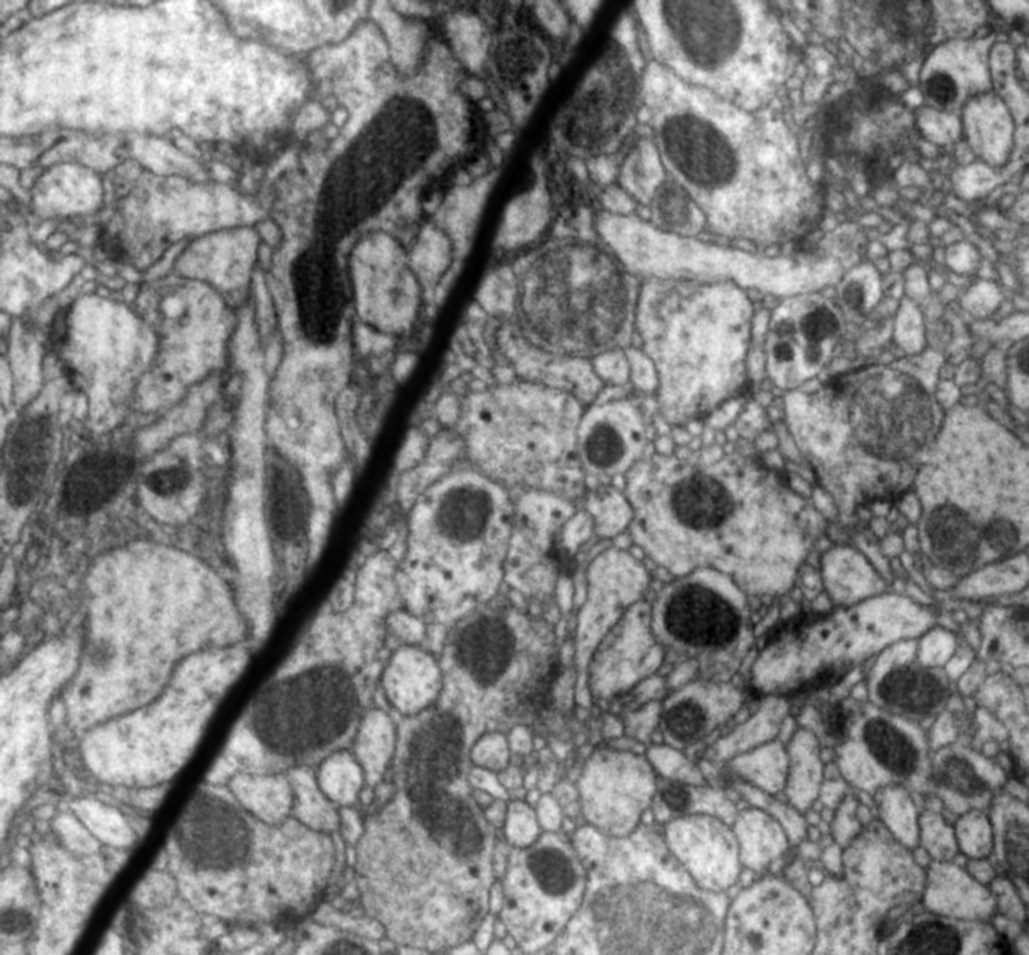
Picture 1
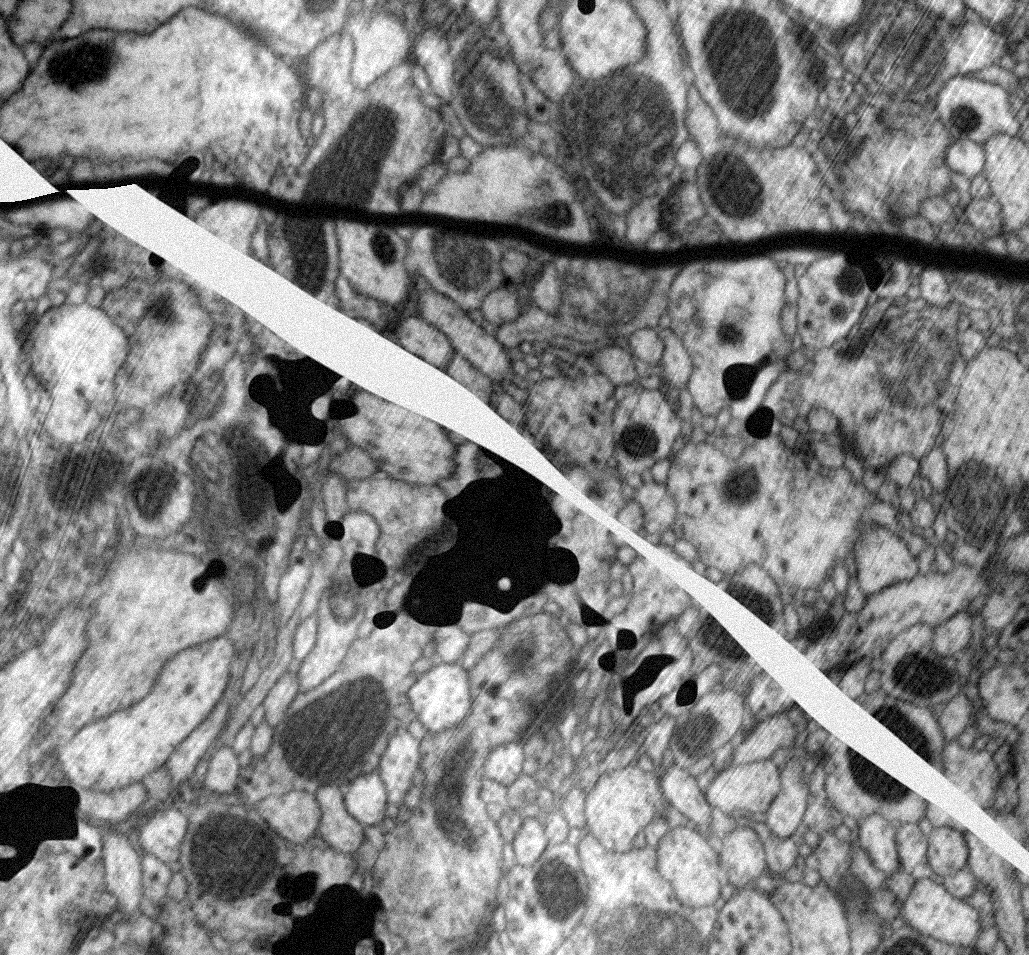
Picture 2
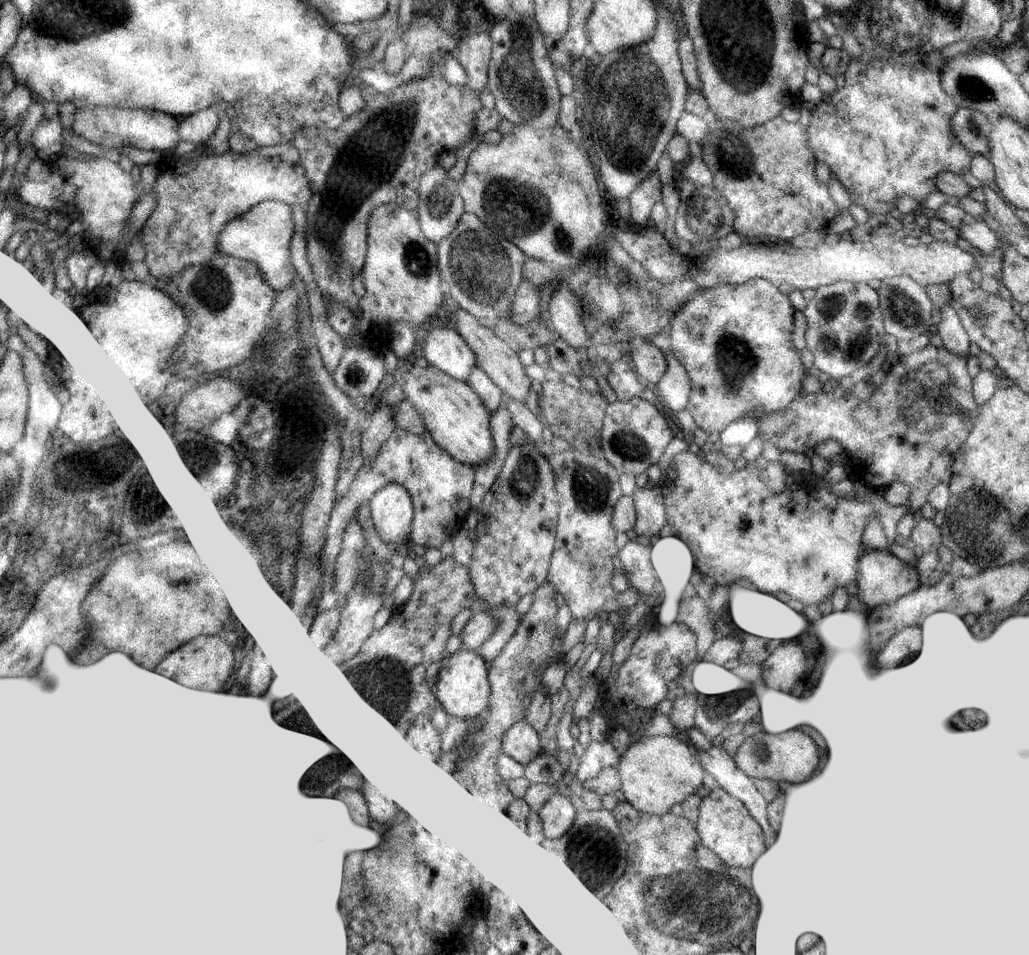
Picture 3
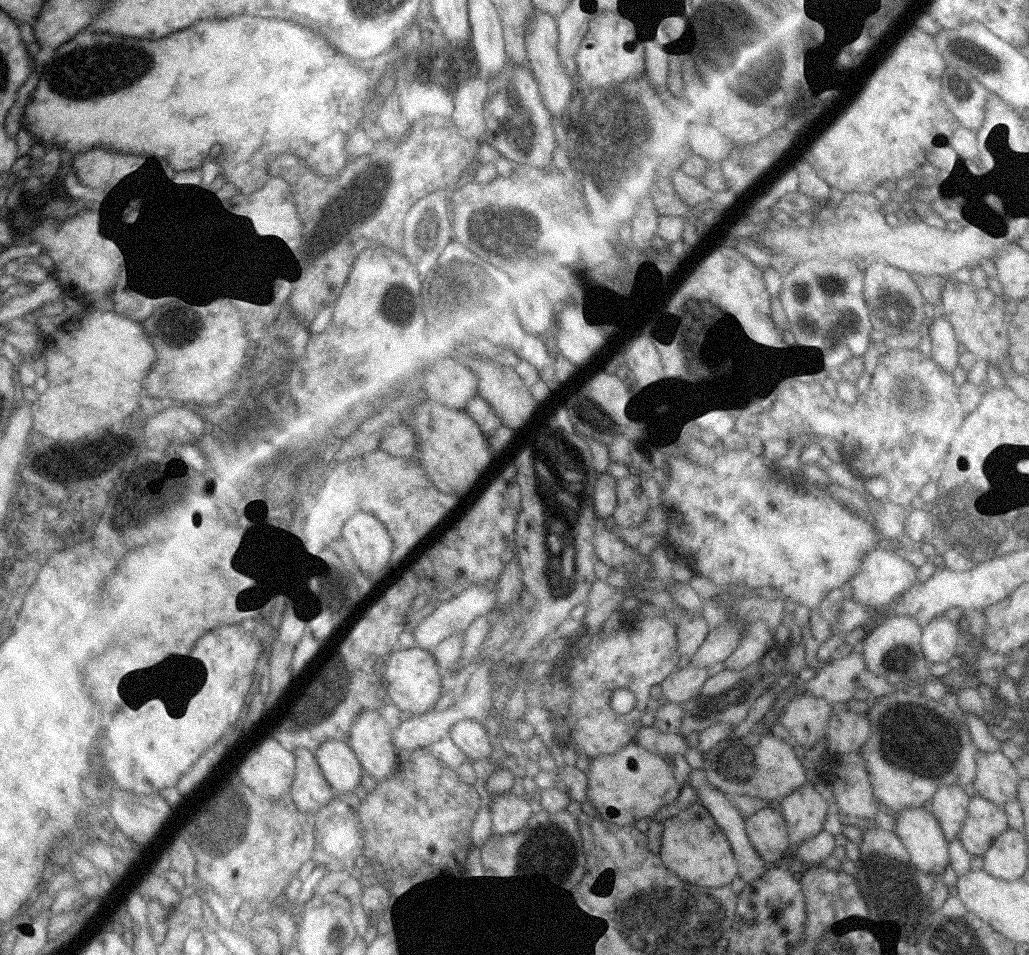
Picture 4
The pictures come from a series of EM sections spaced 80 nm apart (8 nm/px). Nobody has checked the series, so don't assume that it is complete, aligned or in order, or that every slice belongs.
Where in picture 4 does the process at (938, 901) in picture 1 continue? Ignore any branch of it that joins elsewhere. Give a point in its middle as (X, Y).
(1013, 908)

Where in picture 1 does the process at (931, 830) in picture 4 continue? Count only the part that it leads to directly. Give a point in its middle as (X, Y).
(895, 807)

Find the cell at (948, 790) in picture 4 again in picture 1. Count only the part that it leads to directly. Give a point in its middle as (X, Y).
(938, 838)

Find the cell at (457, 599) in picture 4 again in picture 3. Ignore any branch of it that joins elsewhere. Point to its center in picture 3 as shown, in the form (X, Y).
(480, 626)

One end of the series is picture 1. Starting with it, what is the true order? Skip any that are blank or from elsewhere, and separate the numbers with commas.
1, 2, 3, 4

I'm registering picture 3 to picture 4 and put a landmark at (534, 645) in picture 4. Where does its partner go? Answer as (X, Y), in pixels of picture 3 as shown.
(570, 643)

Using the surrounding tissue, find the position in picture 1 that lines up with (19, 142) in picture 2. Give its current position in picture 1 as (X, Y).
(4, 111)

